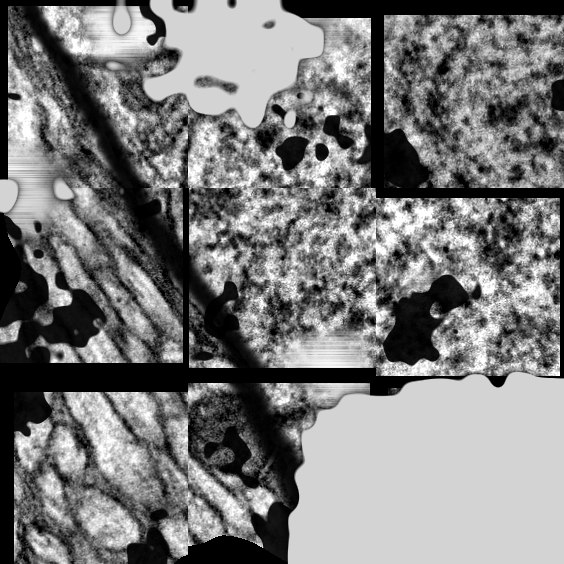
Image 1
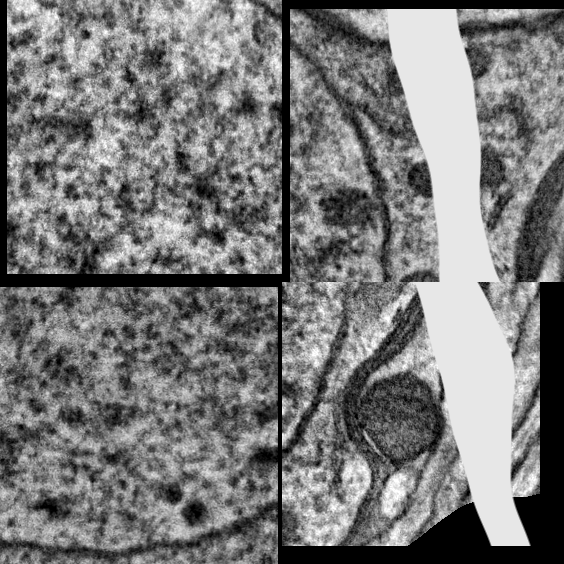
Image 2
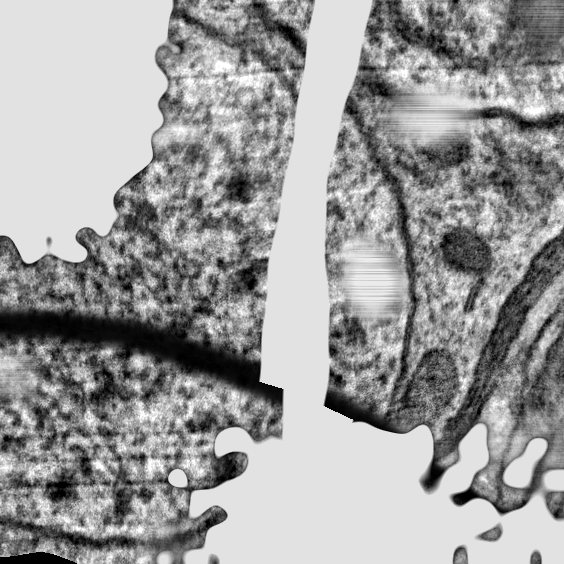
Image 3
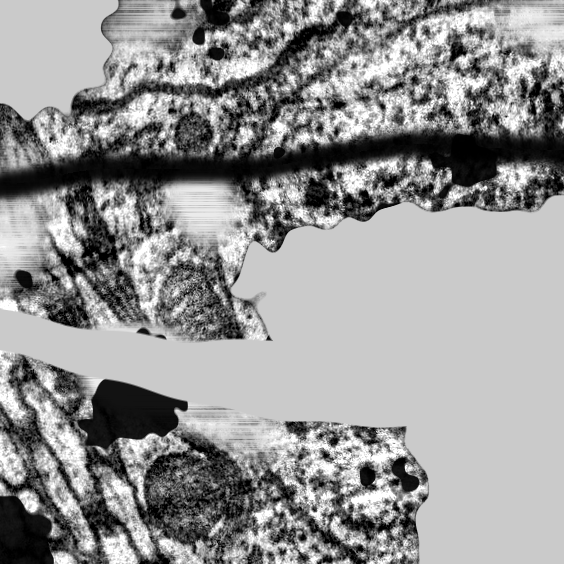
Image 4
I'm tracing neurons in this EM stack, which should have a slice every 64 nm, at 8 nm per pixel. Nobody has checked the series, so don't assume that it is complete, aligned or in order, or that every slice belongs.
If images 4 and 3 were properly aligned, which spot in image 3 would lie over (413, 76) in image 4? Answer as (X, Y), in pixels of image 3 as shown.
(182, 74)

